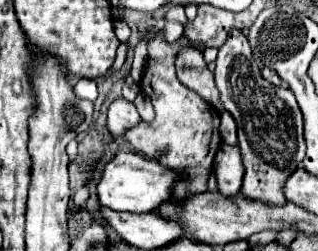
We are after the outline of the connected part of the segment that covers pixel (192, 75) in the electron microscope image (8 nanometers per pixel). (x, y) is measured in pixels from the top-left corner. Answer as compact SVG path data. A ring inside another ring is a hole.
M193 47L181 49L175 65L177 65L177 77L185 83L185 87L193 89L203 101L207 101L211 107L215 107L221 113L223 107L217 93L217 85L213 81L213 73L209 71L203 59L203 53Z

